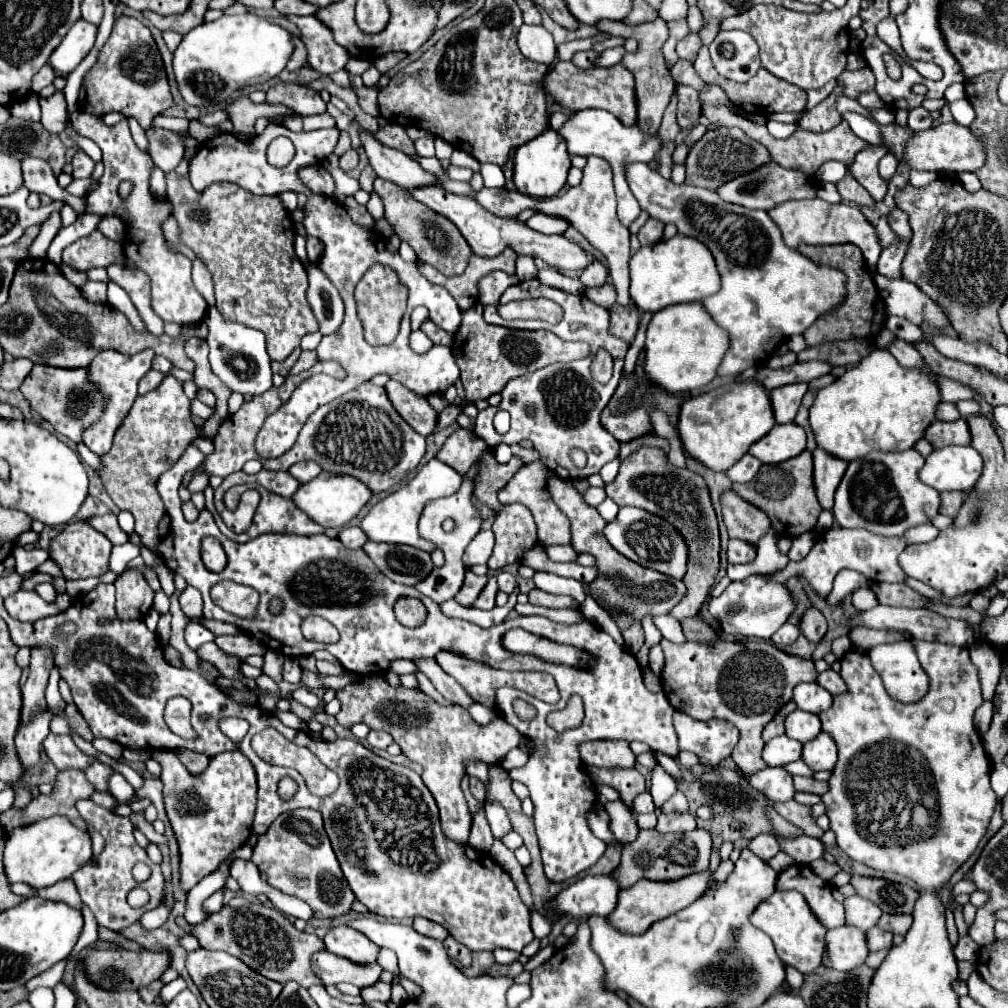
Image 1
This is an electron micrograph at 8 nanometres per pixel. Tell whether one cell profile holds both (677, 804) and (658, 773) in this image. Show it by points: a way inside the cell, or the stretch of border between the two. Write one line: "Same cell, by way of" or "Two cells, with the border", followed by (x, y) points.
Two cells, with the border (660, 811), (661, 807), (663, 807), (663, 805), (678, 790)

